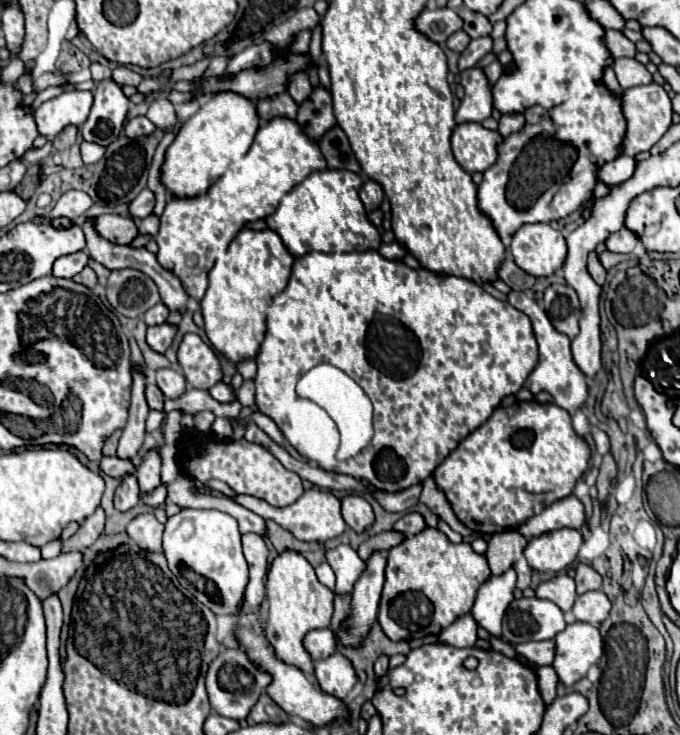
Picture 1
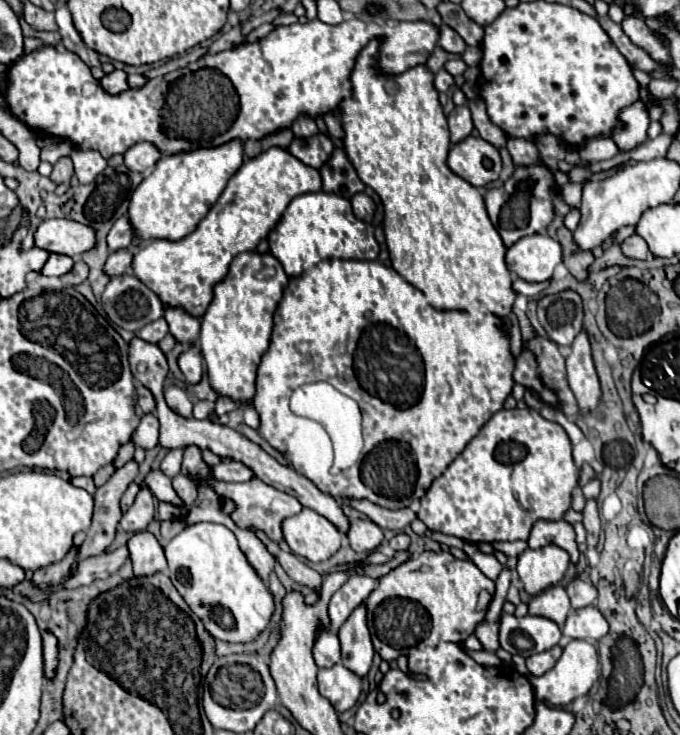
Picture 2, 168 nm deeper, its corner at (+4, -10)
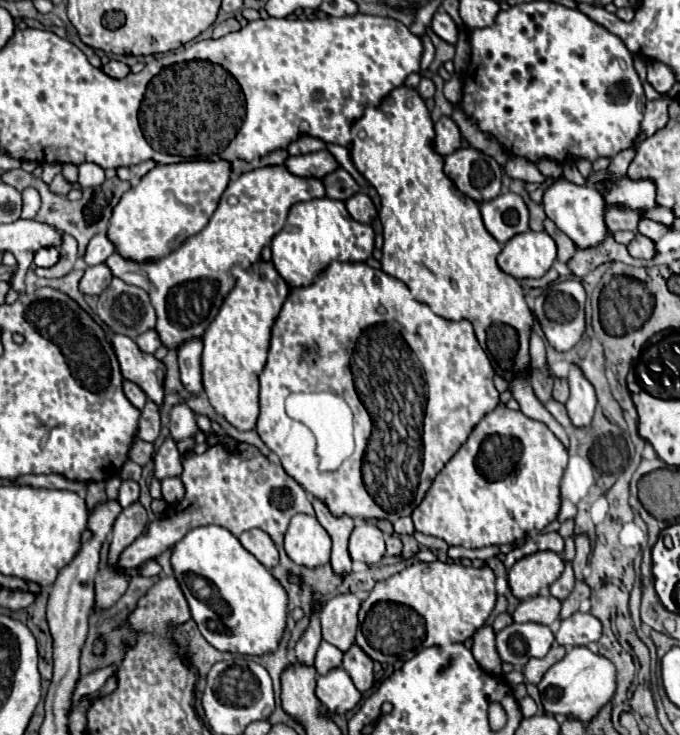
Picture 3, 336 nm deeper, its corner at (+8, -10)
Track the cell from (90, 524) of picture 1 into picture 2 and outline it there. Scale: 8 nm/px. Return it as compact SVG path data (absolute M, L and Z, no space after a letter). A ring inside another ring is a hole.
M75 548L61 562L37 570L31 576L31 582L35 582L35 586L57 586L57 584L63 582L63 578L67 576L67 572L69 572L73 562L75 562Z

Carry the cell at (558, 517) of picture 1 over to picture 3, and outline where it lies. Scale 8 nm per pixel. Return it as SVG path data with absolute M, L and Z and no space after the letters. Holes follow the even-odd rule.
M545 532L529 536L529 540L521 546L508 553L503 561L505 567L511 568L513 564L527 554L533 554L537 550L553 550L557 554L563 554L563 538L559 532ZM509 562L509 564L507 564Z

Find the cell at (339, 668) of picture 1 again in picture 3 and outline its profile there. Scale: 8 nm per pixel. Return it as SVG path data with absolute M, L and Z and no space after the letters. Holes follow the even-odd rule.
M333 668L327 674L317 676L315 694L333 714L345 714L361 700L361 692L355 688L351 676L343 668Z

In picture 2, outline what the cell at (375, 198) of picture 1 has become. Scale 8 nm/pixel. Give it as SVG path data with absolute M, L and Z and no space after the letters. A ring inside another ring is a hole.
M355 194L351 198L351 206L353 206L353 212L359 220L363 222L371 222L373 220L373 214L375 214L375 204L373 200L367 196L367 194Z

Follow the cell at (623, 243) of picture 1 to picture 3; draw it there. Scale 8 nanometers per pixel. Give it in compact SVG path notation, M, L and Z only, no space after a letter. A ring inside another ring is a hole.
M637 232L635 238L629 242L627 250L629 250L629 254L631 254L633 258L649 260L649 258L655 256L655 244L653 244L647 236L643 236L643 234L639 234L639 232Z

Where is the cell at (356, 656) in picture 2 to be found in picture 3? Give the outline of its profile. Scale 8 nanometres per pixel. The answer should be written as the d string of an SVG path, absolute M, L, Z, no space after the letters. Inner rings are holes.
M353 644L343 654L343 668L351 676L351 680L359 692L371 690L371 686L373 686L373 660L367 658L367 654L363 654L363 650L357 644Z

